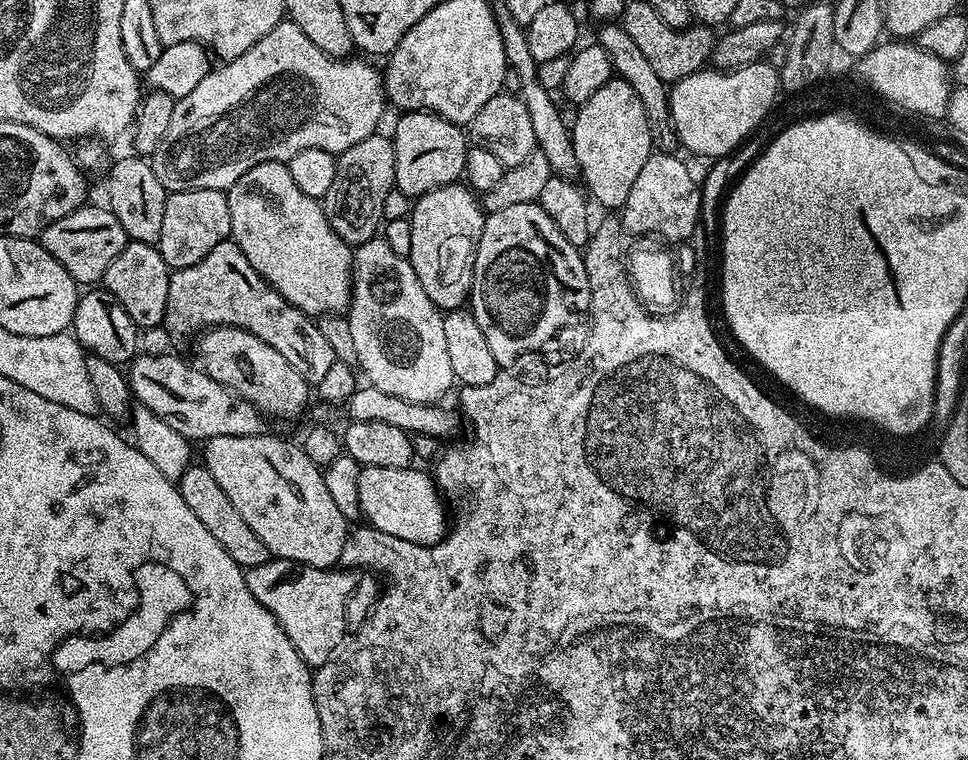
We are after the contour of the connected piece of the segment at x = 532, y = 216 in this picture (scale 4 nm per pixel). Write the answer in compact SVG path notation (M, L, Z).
M539 203L506 206L506 210L488 212L484 217L482 238L478 242L474 274L472 275L472 294L470 310L486 334L486 342L494 354L494 362L508 366L519 356L540 348L563 324L572 320L572 312L589 311L590 282L586 278L586 266L581 249L566 242L562 230L550 222Z

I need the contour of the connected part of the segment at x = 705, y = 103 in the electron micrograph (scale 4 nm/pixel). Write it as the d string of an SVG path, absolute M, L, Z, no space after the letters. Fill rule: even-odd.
M767 62L731 70L701 70L677 80L668 94L677 141L696 156L729 156L751 137L748 135L763 122L781 92L779 71Z

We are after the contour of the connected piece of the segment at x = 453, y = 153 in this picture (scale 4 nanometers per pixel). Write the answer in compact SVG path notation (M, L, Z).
M404 112L396 124L396 133L390 139L394 146L395 188L402 194L418 198L447 184L457 183L463 177L469 137L461 125L450 122L433 112Z

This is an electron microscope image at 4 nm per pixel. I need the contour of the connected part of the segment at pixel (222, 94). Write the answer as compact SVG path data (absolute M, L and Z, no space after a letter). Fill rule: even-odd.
M287 18L281 20L278 26L274 26L274 30L270 30L270 34L266 34L261 40L254 42L254 46L250 46L250 50L246 50L246 54L221 63L219 65L221 68L213 67L206 74L206 78L202 78L202 82L198 82L198 86L194 86L194 90L190 90L190 94L176 100L174 115L170 118L170 126L166 126L166 134L162 134L162 142L158 142L154 154L150 157L154 174L158 174L158 182L162 182L167 193L202 190L203 188L206 190L227 190L234 186L234 182L238 182L238 178L242 178L242 174L246 174L246 170L250 170L262 162L270 162L271 160L286 162L290 158L294 158L294 154L298 154L298 150L306 150L307 148L339 154L350 146L362 142L362 138L373 135L379 129L376 127L379 126L380 119L384 116L386 97L381 73L377 69L375 72L367 64L367 62L369 63L367 59L364 59L365 61L356 59L335 60L333 56L322 54L322 50L318 50L318 46L314 46L314 42L310 42L310 38L306 38L306 34L302 34L302 30L298 30L298 26L294 26L291 20Z

